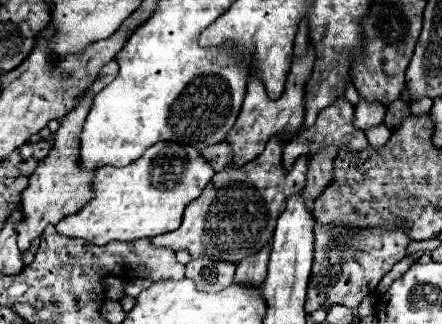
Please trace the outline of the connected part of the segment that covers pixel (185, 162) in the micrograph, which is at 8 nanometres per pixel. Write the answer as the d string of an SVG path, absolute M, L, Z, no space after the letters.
M155 143L127 167L97 169L91 183L93 199L83 211L61 219L55 229L59 235L85 239L93 245L151 239L175 231L181 225L185 207L203 193L213 175L213 167L195 149L185 147L177 159L177 143Z

